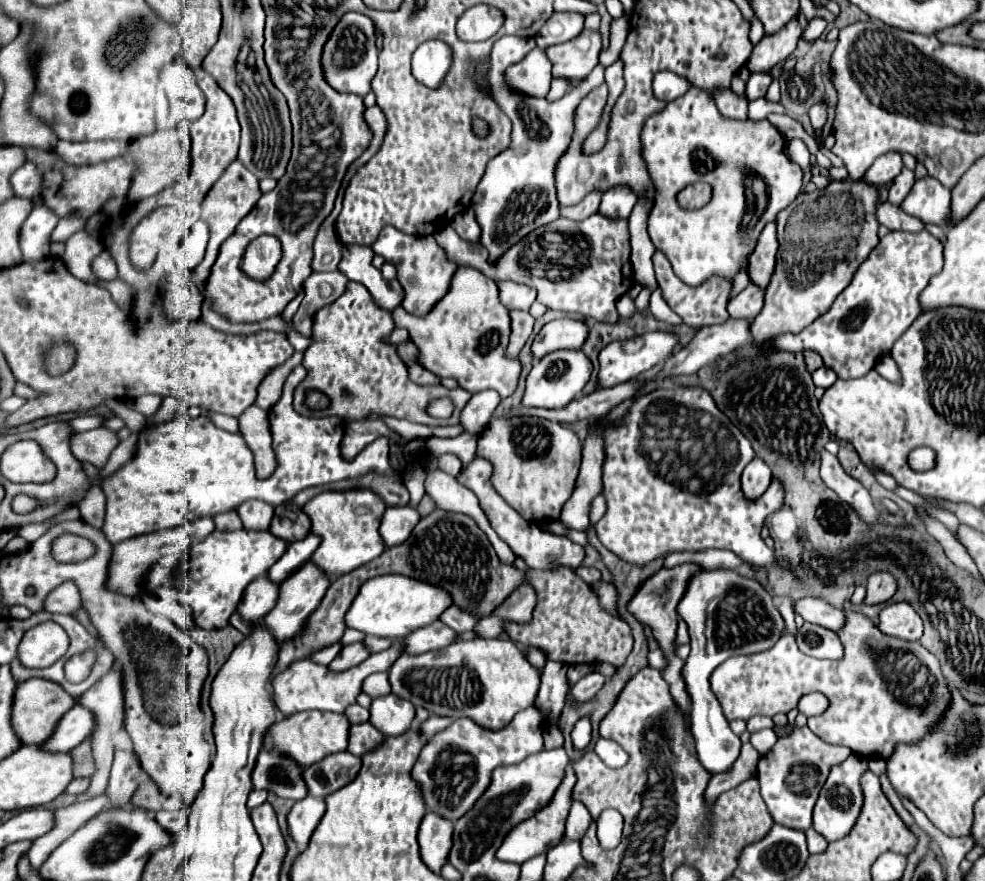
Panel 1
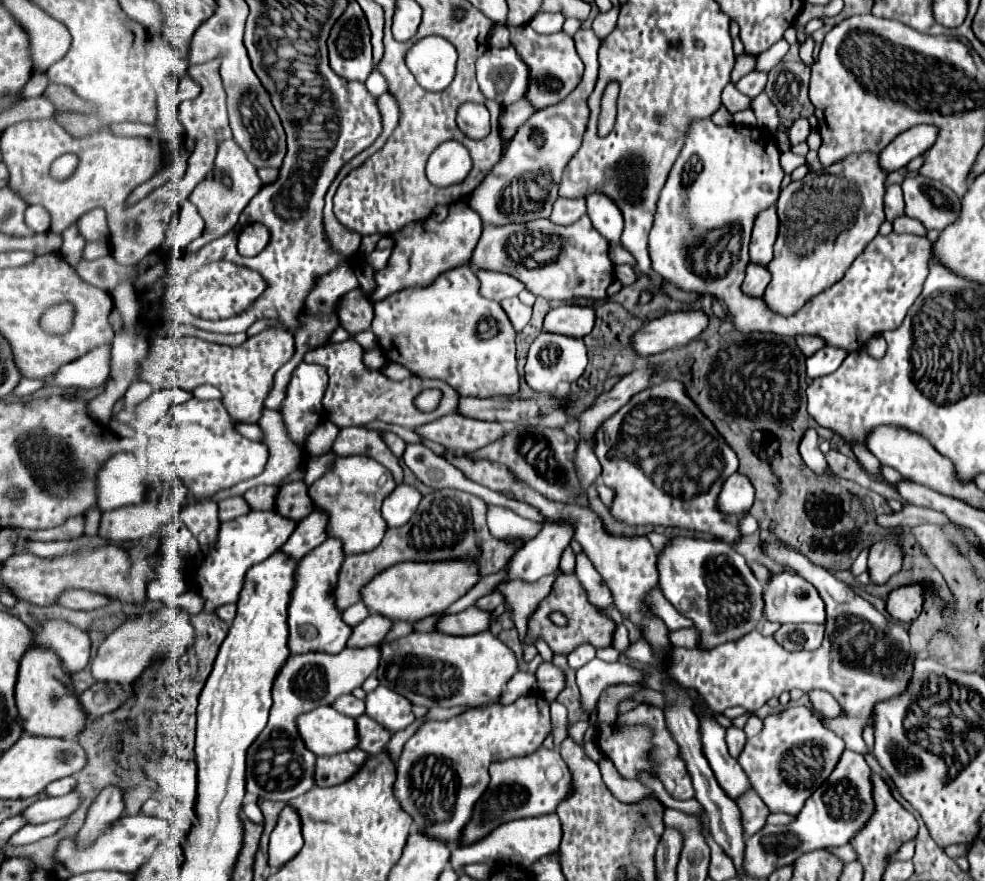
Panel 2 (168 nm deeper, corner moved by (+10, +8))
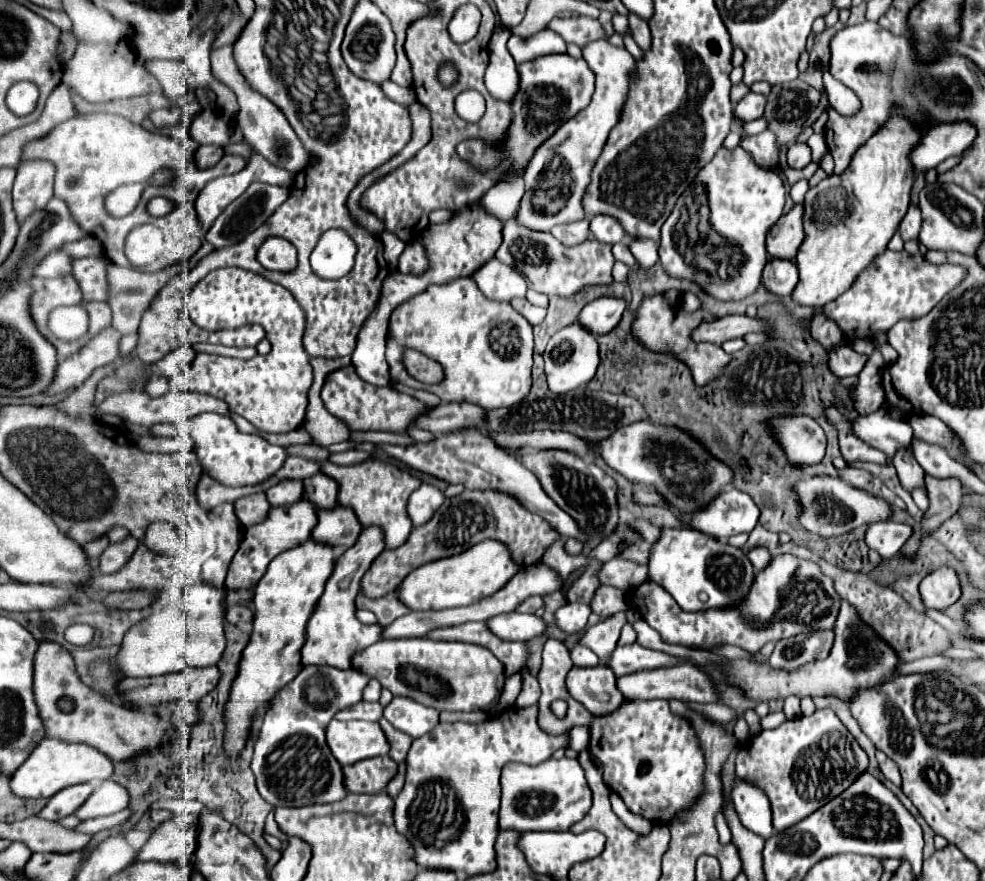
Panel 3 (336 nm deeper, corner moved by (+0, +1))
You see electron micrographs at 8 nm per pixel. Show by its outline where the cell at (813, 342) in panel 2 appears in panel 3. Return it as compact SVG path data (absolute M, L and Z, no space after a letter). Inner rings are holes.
M821 314L813 316L813 324L811 324L811 336L815 338L815 342L819 342L825 350L833 350L839 344L843 344L843 334L837 328L835 322L823 318Z

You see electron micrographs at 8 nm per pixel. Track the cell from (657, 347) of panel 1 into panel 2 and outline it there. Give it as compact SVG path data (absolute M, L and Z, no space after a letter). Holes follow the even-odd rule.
M675 311L643 325L633 337L633 347L639 355L655 355L667 349L683 347L697 339L709 325L709 315L703 311Z

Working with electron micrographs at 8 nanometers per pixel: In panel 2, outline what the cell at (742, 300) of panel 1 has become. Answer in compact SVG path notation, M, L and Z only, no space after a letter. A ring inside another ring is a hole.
M749 263L747 277L745 277L745 283L743 283L743 291L747 295L763 295L769 281L771 281L771 273L769 273L767 267L757 265L757 263Z

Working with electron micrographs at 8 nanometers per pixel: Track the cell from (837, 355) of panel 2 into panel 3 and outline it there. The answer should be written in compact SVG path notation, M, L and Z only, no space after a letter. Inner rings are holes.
M841 346L829 352L829 370L837 376L837 378L845 378L845 376L857 376L863 366L867 362L867 356L857 354L853 348L849 346Z

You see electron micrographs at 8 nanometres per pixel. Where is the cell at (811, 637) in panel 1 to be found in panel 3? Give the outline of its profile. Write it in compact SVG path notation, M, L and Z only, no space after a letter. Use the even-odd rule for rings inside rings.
M809 630L775 644L775 650L769 658L773 668L795 670L805 662L827 658L833 644L833 630Z

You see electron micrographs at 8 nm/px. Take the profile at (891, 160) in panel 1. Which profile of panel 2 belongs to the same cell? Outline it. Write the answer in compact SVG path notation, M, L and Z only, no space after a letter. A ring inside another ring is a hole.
M915 125L909 131L897 135L893 143L889 143L881 153L879 153L879 163L887 171L895 171L905 167L911 159L923 155L927 149L933 147L937 141L939 127L935 125Z

